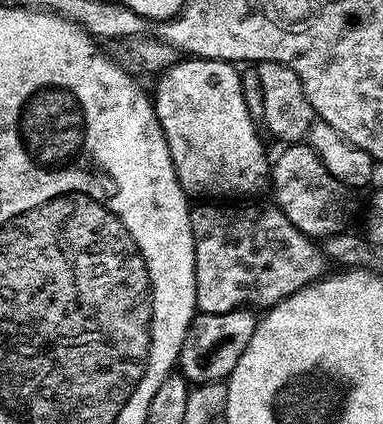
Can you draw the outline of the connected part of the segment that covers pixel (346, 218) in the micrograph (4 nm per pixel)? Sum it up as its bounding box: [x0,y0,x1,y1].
[271,143,356,240]

